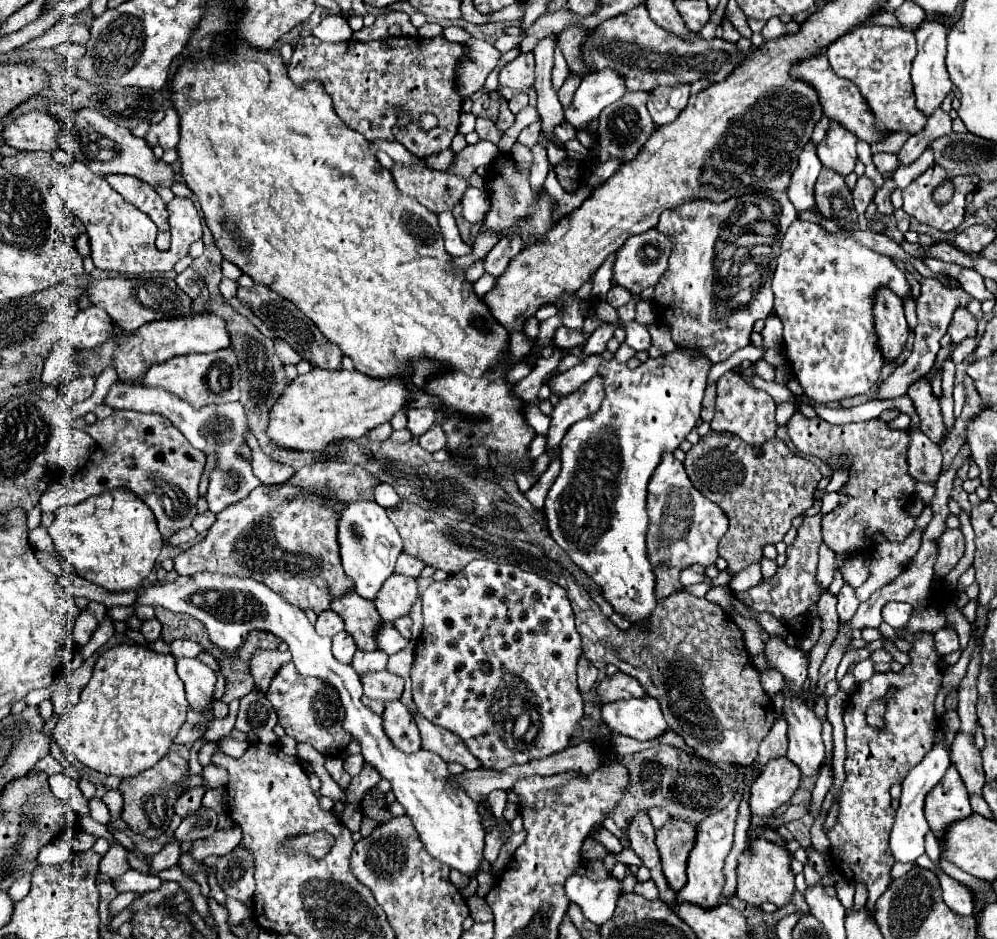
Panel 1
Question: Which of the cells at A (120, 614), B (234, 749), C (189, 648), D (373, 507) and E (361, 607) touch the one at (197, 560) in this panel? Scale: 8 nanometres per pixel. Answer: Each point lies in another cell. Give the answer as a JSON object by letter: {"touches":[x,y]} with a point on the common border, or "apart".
{"A":"apart","B":"apart","C":"apart","D":{"touches":[336,533]},"E":{"touches":[337,597]}}

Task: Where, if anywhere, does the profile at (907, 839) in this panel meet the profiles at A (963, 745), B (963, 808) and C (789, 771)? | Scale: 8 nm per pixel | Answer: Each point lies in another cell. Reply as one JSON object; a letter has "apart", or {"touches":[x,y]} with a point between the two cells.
{"A":{"touches":[950,756]},"B":{"touches":[925,798]},"C":"apart"}

